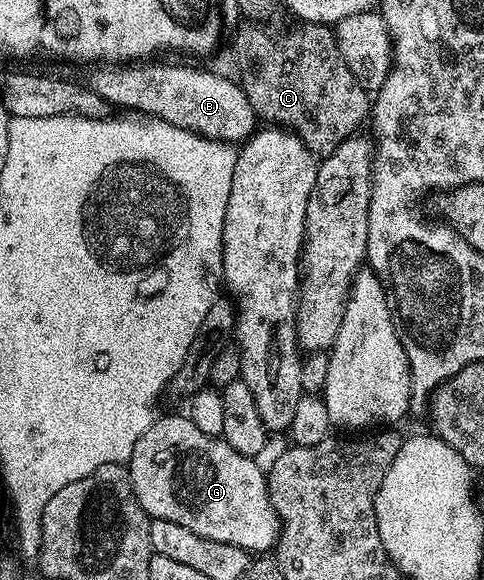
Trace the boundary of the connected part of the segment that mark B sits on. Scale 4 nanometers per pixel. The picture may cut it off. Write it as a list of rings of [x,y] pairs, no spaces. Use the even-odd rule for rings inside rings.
[[[101,62],[83,77],[84,83],[108,105],[119,104],[120,109],[132,110],[137,114],[154,116],[163,122],[171,122],[176,128],[186,128],[189,132],[198,132],[209,140],[226,142],[244,142],[253,135],[259,124],[256,110],[251,106],[247,94],[236,79],[216,76],[213,72],[204,72],[201,68],[192,68],[189,64],[153,64],[157,62]]]

